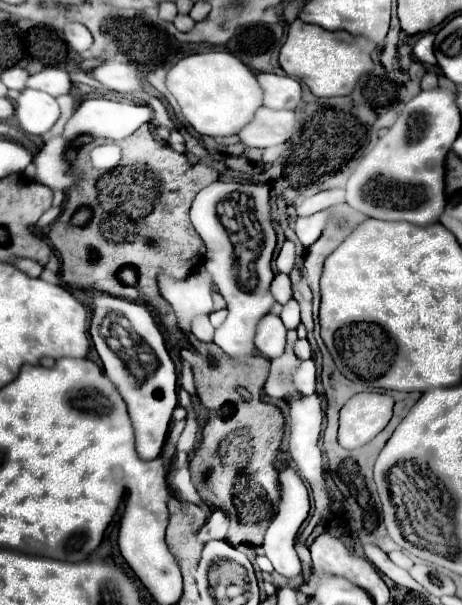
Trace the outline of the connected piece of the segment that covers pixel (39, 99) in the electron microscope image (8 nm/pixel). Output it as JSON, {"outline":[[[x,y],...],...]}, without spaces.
{"outline":[[[26,88],[16,100],[16,118],[26,134],[46,134],[60,118],[60,106],[54,96]]]}

